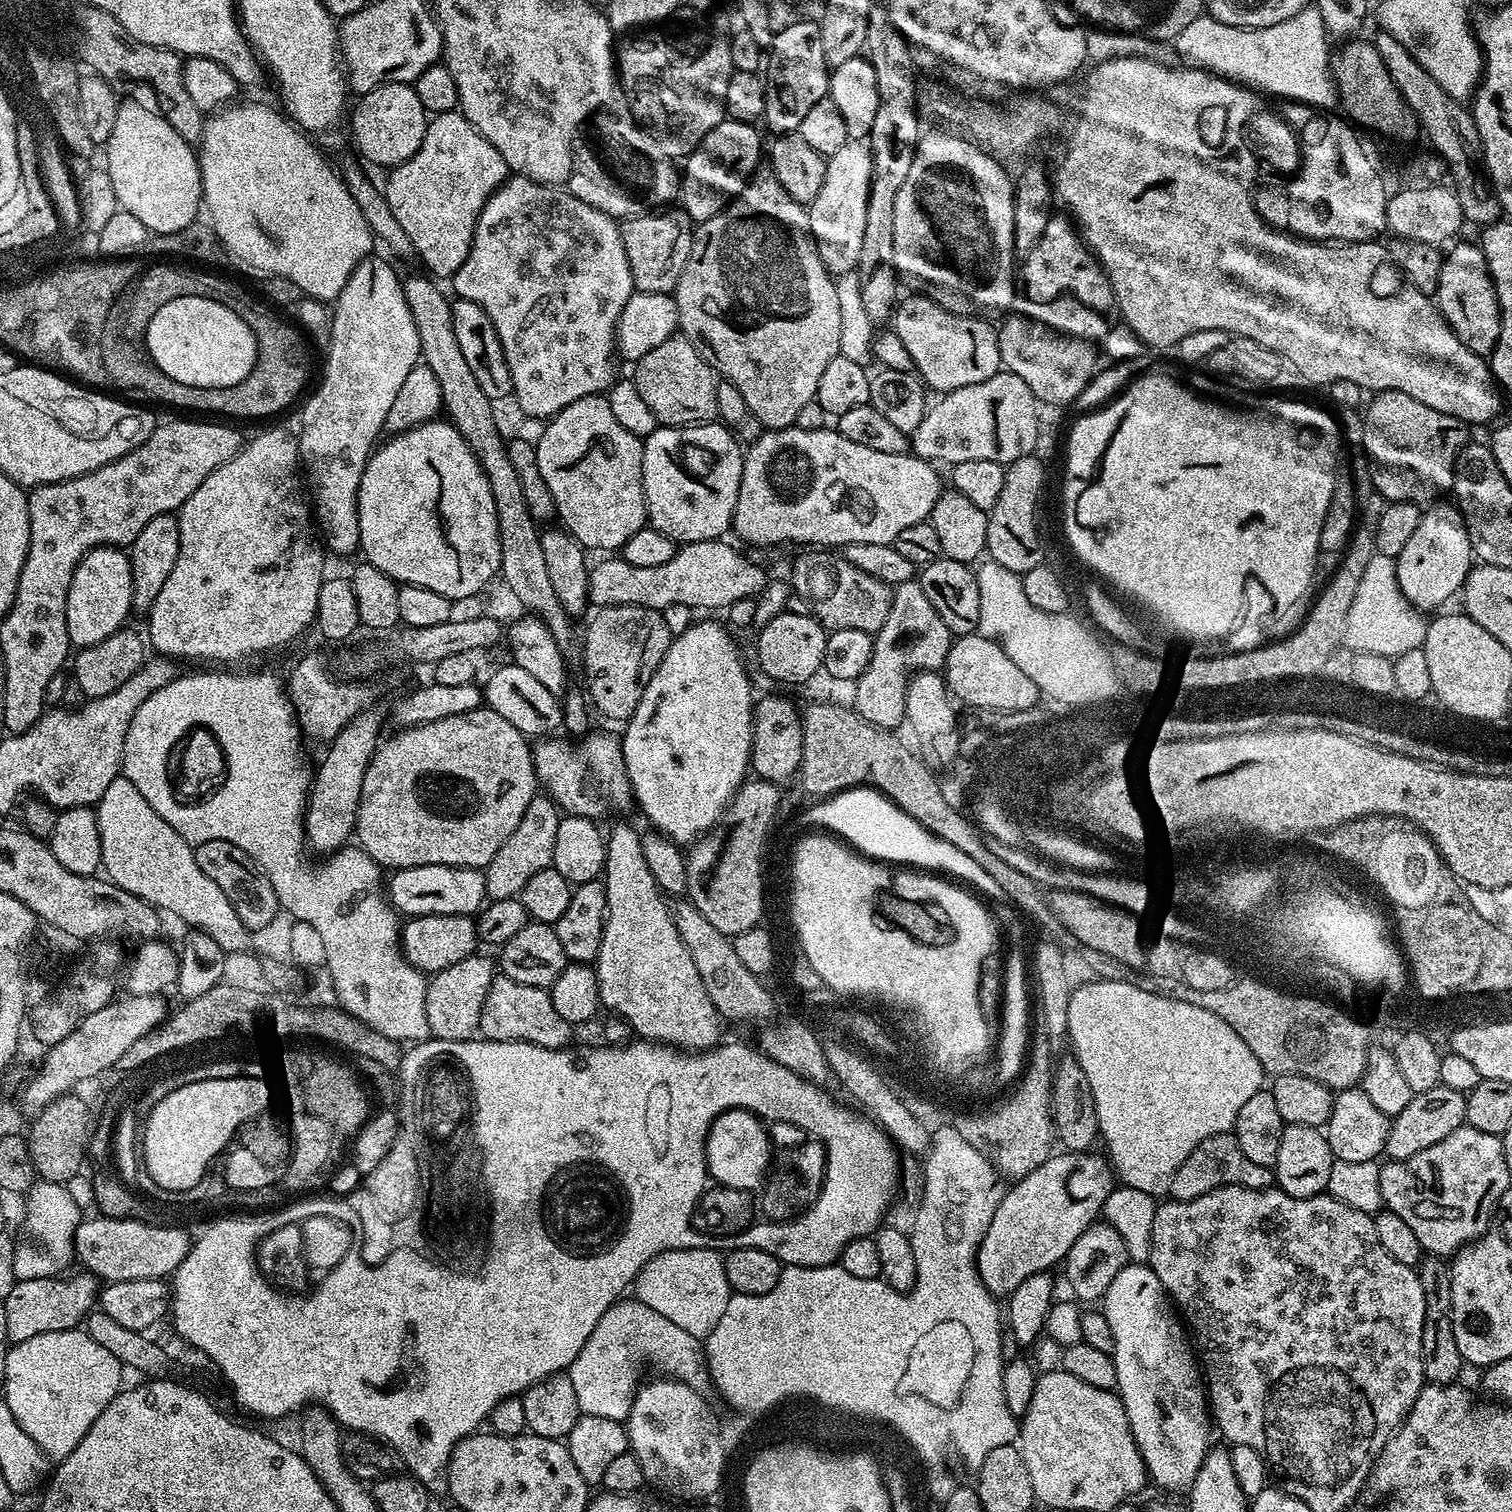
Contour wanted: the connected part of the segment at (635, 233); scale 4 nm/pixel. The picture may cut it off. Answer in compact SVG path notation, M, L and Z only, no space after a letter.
M653 210L644 213L643 216L634 216L625 219L620 224L620 237L622 246L626 252L626 258L630 262L630 274L632 286L637 292L663 292L675 293L676 283L686 266L686 258L690 258L690 246L692 245L693 221L682 210Z

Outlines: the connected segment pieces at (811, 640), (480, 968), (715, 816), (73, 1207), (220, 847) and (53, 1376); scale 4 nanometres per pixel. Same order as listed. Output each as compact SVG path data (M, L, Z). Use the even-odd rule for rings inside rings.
M782 611L770 622L766 622L759 629L760 637L756 640L756 656L760 659L760 668L772 680L780 684L804 684L815 672L819 673L824 667L824 655L826 654L826 638L828 632L820 624L815 616L805 616Z
M481 954L462 958L454 966L435 973L426 990L426 1022L428 1031L437 1040L470 1040L479 1033L482 1006L494 979L494 964Z
M704 620L701 624L692 622L688 629L680 636L673 639L672 645L666 650L658 670L650 678L646 690L642 694L642 702L638 702L638 710L626 722L628 728L622 732L624 745L624 769L628 772L628 781L632 783L632 794L635 803L640 804L644 816L653 824L651 826L661 836L668 837L677 846L688 846L700 839L705 832L715 829L721 823L726 809L732 802L736 791L744 783L750 772L752 758L752 714L754 711L754 695L752 696L752 684L748 681L748 672L740 661L740 652L736 649L734 641L728 637L729 629L723 623L715 624L712 620Z
M37 1179L26 1193L28 1199L28 1232L36 1244L20 1244L14 1258L14 1274L17 1280L59 1277L60 1272L74 1260L76 1228L82 1219L82 1211L68 1193L67 1187L49 1180Z
M202 842L195 845L198 866L226 894L234 911L249 930L257 930L269 925L270 920L281 911L274 886L266 878L266 874L246 854L246 850L238 850L234 842Z
M86 1331L43 1332L38 1338L26 1338L26 1342L9 1347L2 1399L10 1406L10 1414L18 1418L18 1426L38 1442L49 1461L59 1462L86 1438L94 1418L122 1390L124 1375L118 1358L98 1346Z

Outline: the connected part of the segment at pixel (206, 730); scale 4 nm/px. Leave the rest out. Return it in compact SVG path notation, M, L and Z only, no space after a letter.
M196 720L196 724L188 724L184 732L180 732L180 738L177 738L170 746L170 758L166 762L168 771L169 794L174 794L174 798L181 802L199 802L209 800L220 796L224 788L228 788L228 780L232 780L232 756L228 756L228 744L224 744L220 732L212 728L212 724L204 724L204 720Z

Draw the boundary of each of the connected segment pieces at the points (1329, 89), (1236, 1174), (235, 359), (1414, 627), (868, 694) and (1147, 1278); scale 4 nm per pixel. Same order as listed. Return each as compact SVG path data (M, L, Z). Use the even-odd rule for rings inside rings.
M1203 14L1195 18L1182 34L1178 34L1174 41L1175 55L1179 58L1181 56L1184 59L1181 61L1189 68L1222 76L1225 80L1259 90L1261 93L1264 91L1272 96L1285 96L1283 99L1288 102L1308 104L1317 110L1332 110L1338 104L1336 80L1332 77L1332 61L1329 53L1304 52L1304 19L1303 15L1298 15L1265 28L1235 28L1219 24L1213 16Z
M1223 1132L1214 1134L1206 1138L1206 1142L1198 1142L1198 1146L1194 1146L1190 1158L1186 1158L1182 1166L1178 1166L1168 1187L1167 1195L1173 1200L1193 1200L1202 1198L1202 1194L1210 1194L1210 1190L1222 1186L1270 1188L1273 1184L1273 1169L1250 1162L1250 1158L1242 1154L1242 1146L1238 1146L1235 1135L1232 1132Z
M204 297L174 298L150 318L146 335L148 335L148 352L151 363L159 368L174 382L182 382L191 388L225 388L242 382L256 365L256 336L252 333L251 323L243 320L235 307L228 308L224 304Z
M1377 554L1366 566L1362 582L1358 582L1344 626L1343 643L1348 643L1356 654L1369 652L1371 656L1394 658L1423 645L1426 620L1419 615L1421 613L1404 597L1398 586L1395 559Z
M915 579L895 585L890 614L874 634L875 644L870 666L854 681L856 693L851 703L854 710L868 724L889 730L905 723L906 690L913 673L943 669L950 654L954 633L938 618L938 610L930 606L930 598L922 594L922 586Z
M1129 1262L1125 1264L1122 1270L1110 1282L1110 1290L1106 1290L1102 1301L1102 1311L1106 1322L1110 1322L1110 1334L1114 1338L1114 1352L1112 1353L1115 1362L1116 1392L1123 1402L1123 1408L1126 1410L1127 1420L1130 1422L1131 1434L1134 1436L1135 1445L1138 1446L1139 1453L1142 1454L1143 1462L1147 1466L1147 1472L1151 1483L1156 1484L1164 1490L1187 1489L1193 1482L1201 1463L1210 1450L1210 1430L1212 1431L1212 1419L1210 1409L1207 1403L1207 1391L1202 1383L1202 1376L1198 1365L1198 1360L1189 1340L1185 1325L1178 1319L1173 1305L1170 1303L1170 1297L1164 1291L1162 1282L1158 1282L1158 1274L1147 1263Z

